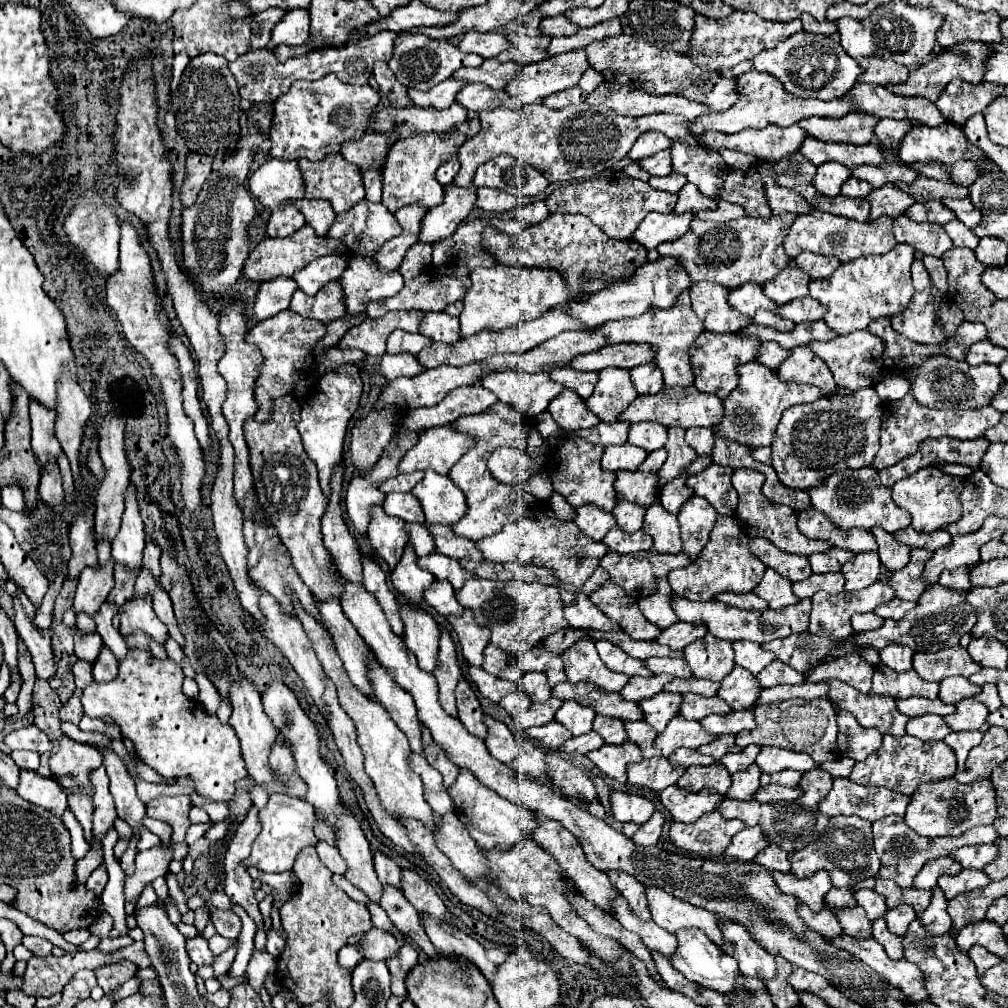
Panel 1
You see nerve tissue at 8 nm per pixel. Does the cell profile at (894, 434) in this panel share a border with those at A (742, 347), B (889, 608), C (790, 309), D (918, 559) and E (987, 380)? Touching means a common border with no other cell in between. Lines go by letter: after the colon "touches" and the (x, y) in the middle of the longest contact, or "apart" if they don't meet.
A: apart
B: apart
C: apart
D: apart
E: touches (944, 410)

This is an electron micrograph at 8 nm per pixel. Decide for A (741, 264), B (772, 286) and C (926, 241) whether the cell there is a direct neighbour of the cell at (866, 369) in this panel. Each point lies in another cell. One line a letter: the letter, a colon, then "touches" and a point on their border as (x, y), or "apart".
A: apart
B: apart
C: apart

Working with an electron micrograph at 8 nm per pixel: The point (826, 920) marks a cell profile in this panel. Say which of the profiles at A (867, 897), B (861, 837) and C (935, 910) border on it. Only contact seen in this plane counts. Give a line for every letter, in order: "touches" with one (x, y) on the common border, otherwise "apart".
A: apart
B: apart
C: apart

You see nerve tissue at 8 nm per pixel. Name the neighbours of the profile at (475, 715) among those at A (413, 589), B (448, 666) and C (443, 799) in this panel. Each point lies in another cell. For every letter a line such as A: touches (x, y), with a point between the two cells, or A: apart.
A: apart
B: touches (455, 697)
C: apart

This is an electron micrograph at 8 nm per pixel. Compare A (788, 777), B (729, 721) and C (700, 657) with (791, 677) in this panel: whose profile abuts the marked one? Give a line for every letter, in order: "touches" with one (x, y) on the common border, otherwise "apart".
A: apart
B: apart
C: apart

